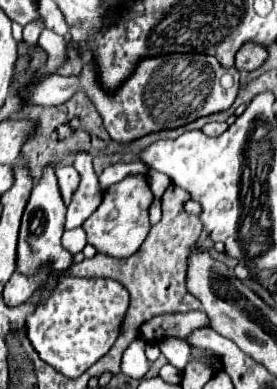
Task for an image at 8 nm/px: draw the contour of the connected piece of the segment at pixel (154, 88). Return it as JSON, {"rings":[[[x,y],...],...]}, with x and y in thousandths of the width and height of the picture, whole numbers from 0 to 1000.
{"rings":[[[614,136],[585,147],[520,147],[484,172],[484,188],[412,234],[368,224],[339,147],[310,152],[289,193],[173,193],[94,239],[101,265],[224,270],[274,234],[303,234],[375,306],[375,326],[412,362],[484,362],[549,337],[671,321],[729,296],[816,285],[859,244],[866,188],[852,172],[809,177],[758,141]]]}

